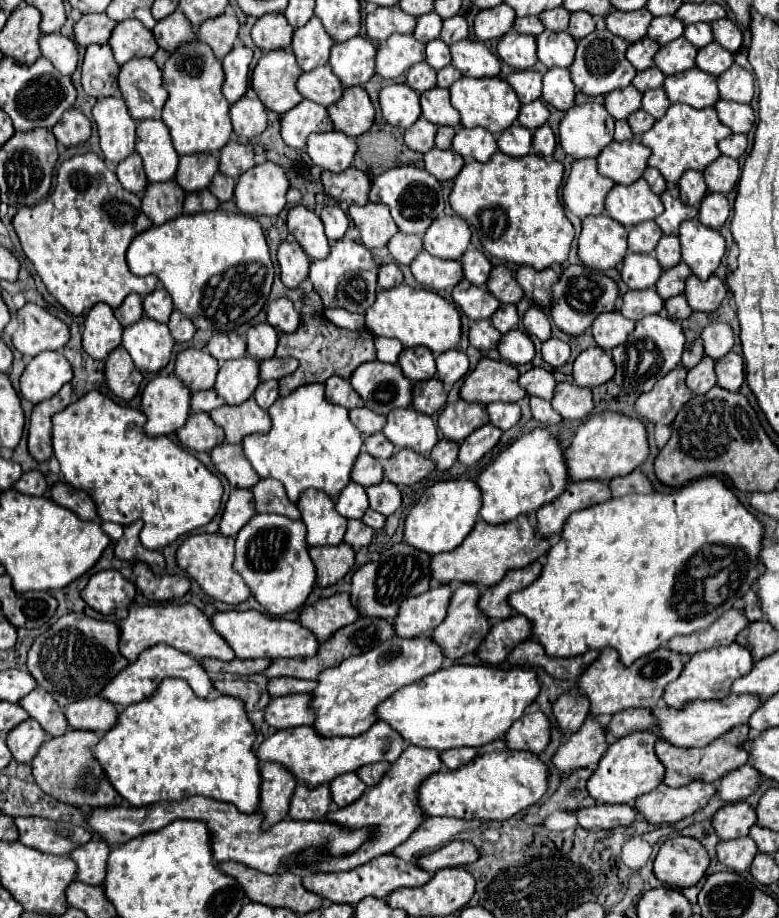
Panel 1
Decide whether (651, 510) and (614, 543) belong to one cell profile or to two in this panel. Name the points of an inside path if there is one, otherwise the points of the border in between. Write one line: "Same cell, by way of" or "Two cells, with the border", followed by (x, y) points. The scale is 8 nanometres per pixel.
Same cell, by way of (631, 528)

